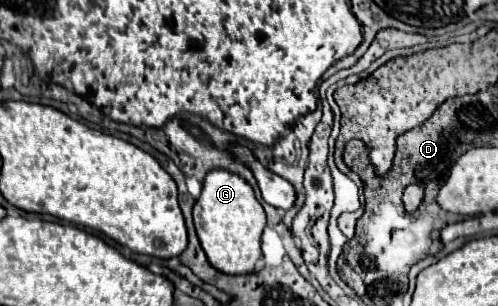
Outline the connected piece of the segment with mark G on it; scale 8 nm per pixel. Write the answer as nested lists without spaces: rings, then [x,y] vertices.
[[[212,169],[206,175],[202,193],[194,203],[194,225],[210,265],[222,273],[250,273],[250,269],[254,269],[262,257],[260,235],[266,225],[266,215],[252,187],[236,173],[230,173],[226,169]]]

